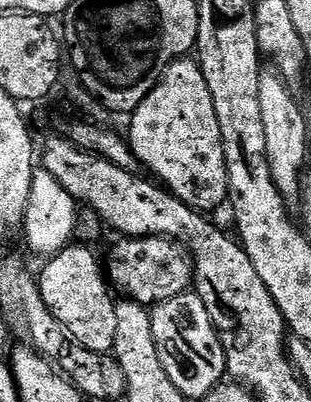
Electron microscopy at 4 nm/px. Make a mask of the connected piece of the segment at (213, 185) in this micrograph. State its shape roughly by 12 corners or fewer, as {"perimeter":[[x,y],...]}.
{"perimeter":[[180,58],[129,115],[141,169],[199,212],[230,185],[208,80]]}

